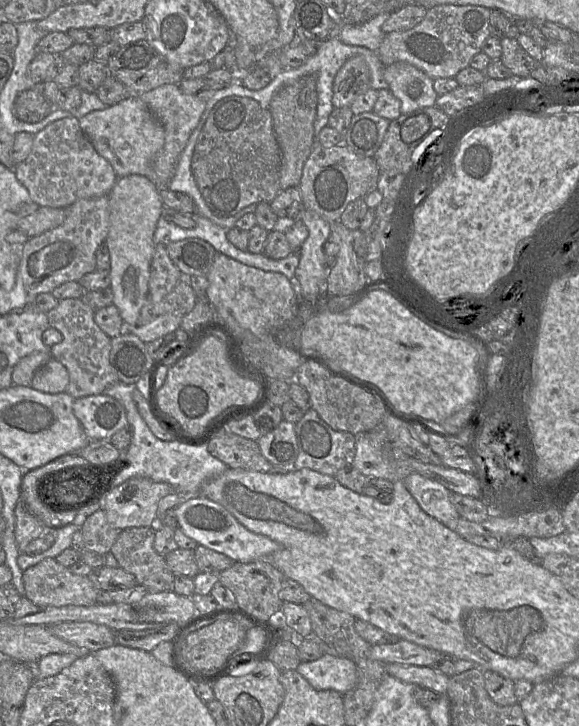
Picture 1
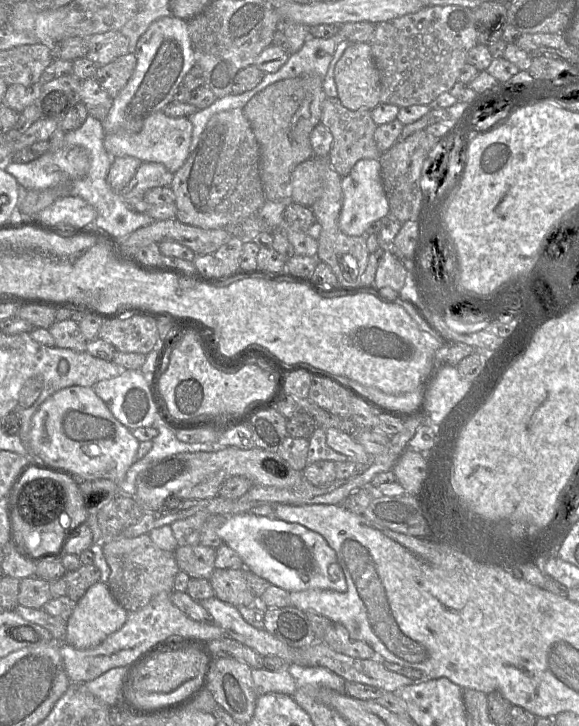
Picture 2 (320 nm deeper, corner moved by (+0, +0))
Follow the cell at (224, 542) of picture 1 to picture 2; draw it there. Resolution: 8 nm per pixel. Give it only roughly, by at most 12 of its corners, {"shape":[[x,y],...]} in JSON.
{"shape":[[247,512],[217,535],[288,592],[347,590],[335,551],[300,524]]}

